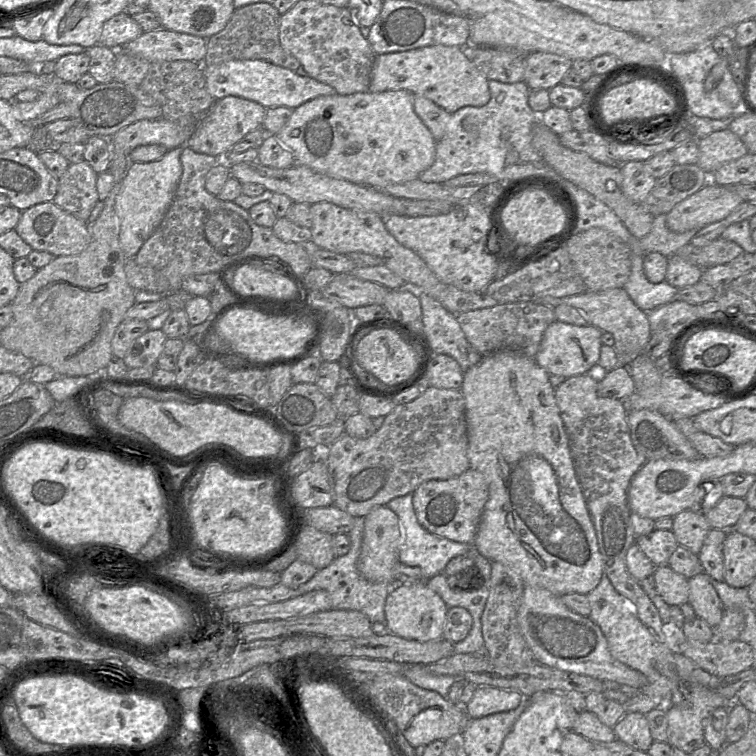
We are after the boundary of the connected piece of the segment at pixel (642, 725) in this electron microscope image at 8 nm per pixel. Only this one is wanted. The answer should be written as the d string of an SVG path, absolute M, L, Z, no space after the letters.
M639 712L625 713L615 724L613 731L617 740L644 752L647 752L654 741L646 716Z

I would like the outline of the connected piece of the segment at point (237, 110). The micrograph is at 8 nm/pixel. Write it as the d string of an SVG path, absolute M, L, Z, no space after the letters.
M226 96L215 100L188 139L186 146L198 153L212 155L223 159L233 146L249 132L262 127L267 108L261 104L238 96Z

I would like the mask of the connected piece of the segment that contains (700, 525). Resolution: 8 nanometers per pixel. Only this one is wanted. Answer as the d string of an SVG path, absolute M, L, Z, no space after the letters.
M684 510L673 517L672 532L678 542L694 554L698 554L710 525L705 514Z

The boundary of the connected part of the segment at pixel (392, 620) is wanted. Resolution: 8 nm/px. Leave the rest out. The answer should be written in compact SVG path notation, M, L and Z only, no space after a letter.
M403 582L387 596L384 605L388 631L418 641L438 640L443 636L448 606L425 582Z

